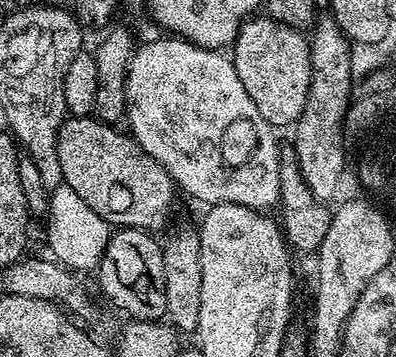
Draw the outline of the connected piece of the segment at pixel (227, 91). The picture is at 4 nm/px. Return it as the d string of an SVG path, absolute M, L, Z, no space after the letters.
M178 37L144 42L131 56L127 67L125 123L131 138L163 166L182 194L184 191L206 205L232 203L267 213L272 210L270 207L280 206L281 158L275 140L277 131L257 113L257 105L253 105L249 93L245 93L245 85L241 85L241 77L237 77L234 62L223 55L226 54L222 50L204 49Z

